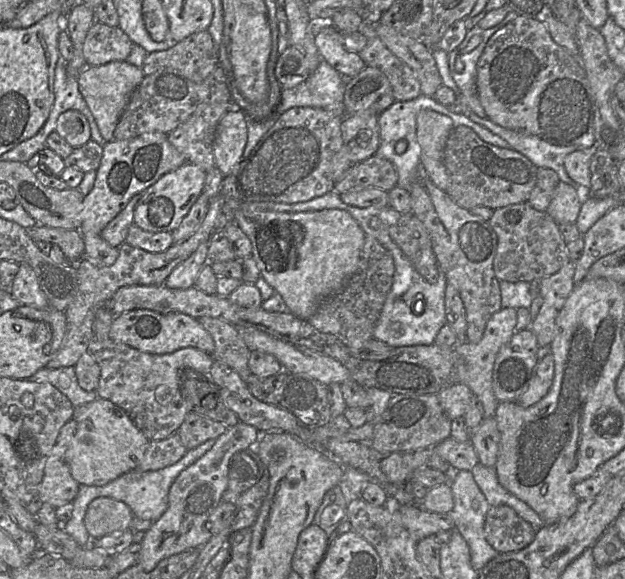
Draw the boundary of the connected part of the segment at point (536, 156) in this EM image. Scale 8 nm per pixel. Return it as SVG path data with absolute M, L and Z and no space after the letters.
M473 112L468 113L468 117L476 124L503 138L512 149L526 156L537 168L548 168L556 172L561 182L577 190L581 203L584 197L590 197L589 188L576 184L564 168L566 156L579 150L579 147L554 145L536 135L501 127L488 118L480 118Z

